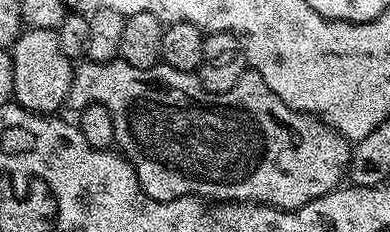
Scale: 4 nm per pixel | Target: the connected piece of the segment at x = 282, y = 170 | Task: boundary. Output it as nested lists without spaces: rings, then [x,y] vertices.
[[[87,59],[74,66],[71,86],[67,91],[67,105],[70,108],[73,107],[72,110],[75,111],[83,109],[87,105],[104,105],[107,108],[109,115],[113,115],[113,119],[115,120],[115,145],[124,154],[129,155],[129,160],[135,167],[135,174],[141,183],[141,187],[145,190],[148,197],[153,198],[154,201],[172,201],[178,197],[201,197],[210,199],[215,203],[226,203],[228,201],[258,203],[260,205],[272,205],[274,209],[290,211],[299,208],[301,205],[308,205],[313,199],[317,199],[326,193],[331,193],[344,184],[351,164],[352,146],[349,144],[347,138],[340,136],[338,139],[329,139],[329,143],[327,143],[327,137],[325,135],[329,131],[325,131],[325,126],[328,124],[326,121],[320,119],[315,125],[309,123],[309,129],[305,131],[305,137],[307,139],[303,141],[303,147],[291,147],[291,127],[289,127],[289,123],[283,125],[283,121],[277,121],[277,119],[265,123],[257,115],[257,109],[269,99],[269,91],[265,91],[266,85],[265,79],[261,79],[259,73],[248,71],[241,75],[241,79],[237,79],[237,83],[229,91],[225,91],[224,93],[211,93],[200,83],[195,73],[182,73],[162,63],[154,65],[151,69],[138,69],[121,59],[114,61],[93,61]]]

